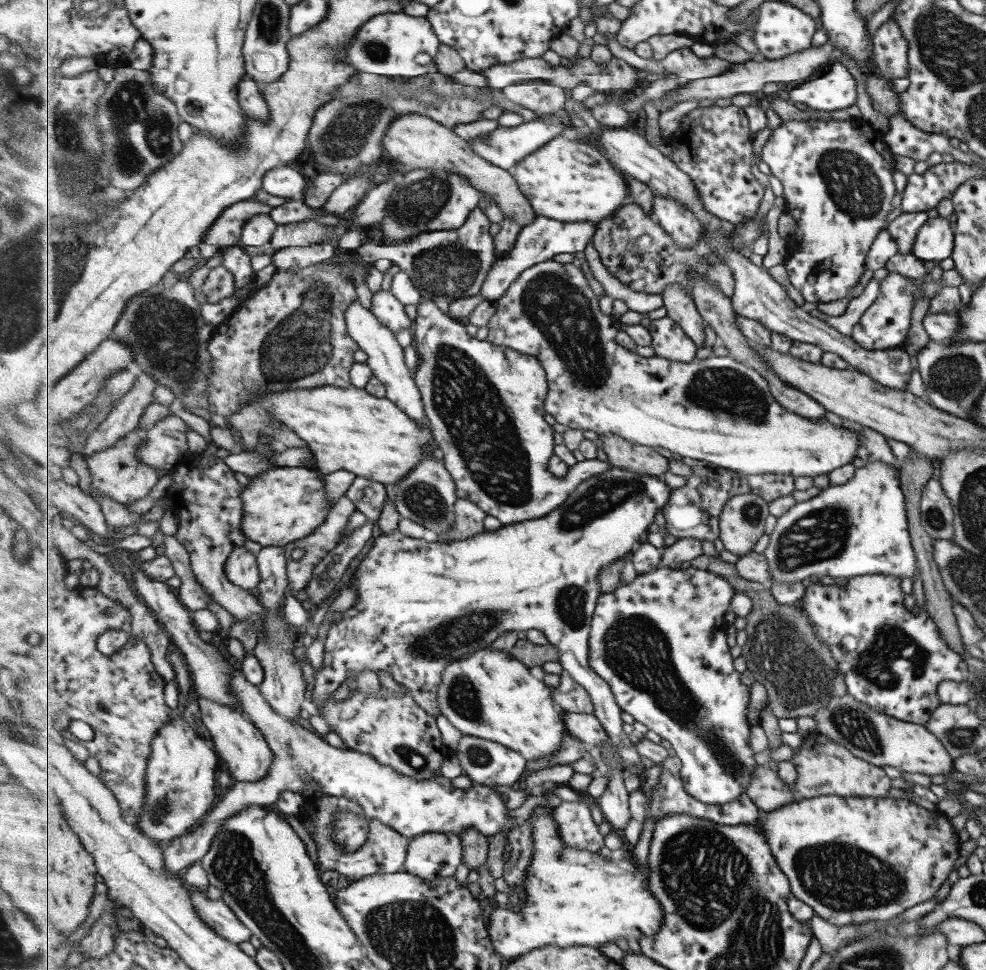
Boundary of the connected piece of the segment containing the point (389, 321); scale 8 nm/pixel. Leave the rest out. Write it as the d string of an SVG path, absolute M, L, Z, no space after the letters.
M392 290L373 292L371 310L387 328L395 334L401 330L413 329L414 320L407 315L406 306L394 295Z

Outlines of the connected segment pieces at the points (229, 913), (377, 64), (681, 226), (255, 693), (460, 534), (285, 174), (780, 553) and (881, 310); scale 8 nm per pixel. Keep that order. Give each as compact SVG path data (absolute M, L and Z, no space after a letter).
M189 887L193 905L206 923L223 938L231 942L249 942L253 931L233 912L233 909L222 899L210 900L206 891Z
M403 12L383 13L371 17L351 39L345 53L348 63L357 74L375 74L381 77L405 77L413 80L438 71L436 64L442 42L427 17L415 17Z
M654 195L652 219L659 221L683 249L689 249L701 241L704 228L698 215L675 198Z
M231 656L224 658L233 665L230 692L240 701L247 718L253 721L268 739L269 746L276 752L276 760L273 761L269 776L265 777L265 780L238 781L192 833L170 842L168 848L164 850L165 867L169 873L182 875L186 868L194 865L197 860L201 861L209 852L212 841L220 834L221 828L241 810L249 806L266 807L269 804L276 804L284 792L297 792L303 795L307 782L319 784L323 792L329 796L345 797L360 803L364 807L365 816L381 820L410 839L427 833L451 833L462 836L469 828L476 829L485 836L495 836L509 822L511 810L507 808L506 796L491 786L483 786L483 807L481 808L479 802L479 808L475 810L475 796L471 798L473 792L465 794L464 790L457 788L449 778L441 775L433 779L417 780L395 771L391 765L379 763L371 755L327 744L323 737L319 737L305 723L295 723L273 709L262 694L260 686L252 684L245 677L240 663L236 663Z
M460 498L455 504L455 513L457 513L457 522L453 530L438 534L439 542L448 543L471 538L486 530L485 519L488 514L474 502Z
M289 165L275 167L265 175L264 190L273 196L286 199L303 197L310 181L299 170Z
M865 461L861 468L855 468L853 478L843 484L827 487L817 495L798 502L789 512L779 517L777 526L770 536L770 543L764 551L772 584L796 584L809 581L830 582L838 578L861 577L881 574L896 579L913 580L917 574L915 556L908 535L904 494L897 481L898 470L881 461Z
M887 268L887 275L879 281L879 292L875 300L864 310L858 322L850 331L850 337L864 350L886 350L894 347L904 346L905 338L911 324L911 310L915 304L915 298L931 298L943 288L943 286L959 286L963 278L955 269L942 272L937 282L930 278L923 279L921 285L915 285L909 277L901 276L897 271Z

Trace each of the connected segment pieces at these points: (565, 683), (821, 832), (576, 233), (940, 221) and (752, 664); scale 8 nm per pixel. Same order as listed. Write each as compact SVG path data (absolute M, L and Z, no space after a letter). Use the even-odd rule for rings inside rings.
M567 671L563 672L560 678L559 686L552 692L559 708L576 713L595 713L594 702L589 692L578 684Z
M821 795L810 799L798 800L792 805L782 806L780 809L771 812L763 812L759 819L762 824L762 831L767 835L771 843L773 854L780 863L781 870L788 875L792 884L793 896L800 898L805 904L812 907L813 915L819 916L827 922L837 925L858 924L864 921L890 920L897 917L906 908L914 904L925 902L933 897L935 892L941 888L941 884L947 880L953 862L959 856L959 847L963 838L962 833L956 833L949 818L939 812L929 811L919 807L909 799L885 797L838 797L835 795Z
M537 215L535 221L527 225L519 237L515 247L511 252L507 251L499 259L495 259L495 264L491 265L487 279L483 283L481 295L487 300L499 301L501 297L511 294L514 282L521 276L521 273L540 262L547 262L557 254L575 254L585 250L589 241L596 236L599 222L563 222Z
M929 218L915 234L911 254L927 262L939 262L951 256L953 242L953 224L945 218Z
M699 556L691 566L707 570L725 578L737 591L751 595L755 601L754 612L746 619L747 642L741 647L741 656L755 679L767 691L767 706L779 718L813 716L819 706L825 706L831 698L846 694L842 674L827 645L815 637L805 613L793 605L779 605L771 586L753 583L741 578L736 564L725 562L719 556Z

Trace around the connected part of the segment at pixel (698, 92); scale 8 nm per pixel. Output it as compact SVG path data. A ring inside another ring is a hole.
M827 40L824 45L821 44L817 47L809 47L809 49L801 50L799 53L781 57L779 60L769 60L765 58L763 61L758 62L748 61L739 63L720 76L689 81L687 84L683 84L681 89L675 88L675 93L669 91L663 98L657 101L651 101L651 103L657 107L658 111L667 112L674 108L674 106L678 106L681 102L690 100L691 98L697 98L698 100L709 99L718 103L721 101L728 101L738 94L762 92L763 88L765 88L765 84L780 84L795 82L796 80L805 80L805 78L809 77L816 68L828 64L828 58L831 52L833 52L833 41Z

